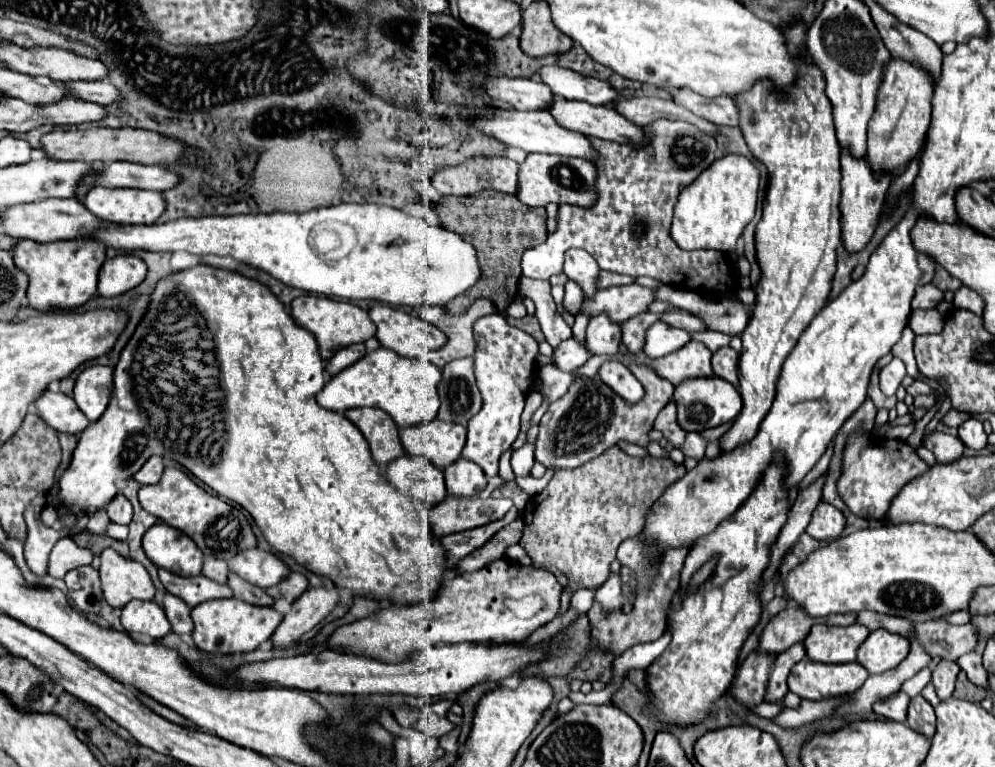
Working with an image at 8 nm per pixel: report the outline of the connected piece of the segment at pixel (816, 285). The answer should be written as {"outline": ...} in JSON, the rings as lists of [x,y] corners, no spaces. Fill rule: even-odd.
{"outline":[[[809,65],[799,75],[799,81],[795,83],[791,97],[781,99],[769,81],[759,81],[749,93],[739,95],[735,103],[739,105],[739,113],[741,113],[739,127],[743,131],[747,147],[751,149],[753,157],[767,167],[769,187],[763,199],[763,217],[755,229],[757,263],[761,269],[761,277],[755,287],[757,299],[751,319],[745,331],[741,333],[743,351],[739,357],[739,375],[743,381],[739,381],[739,391],[743,397],[743,409],[733,421],[731,429],[723,433],[719,439],[723,453],[749,443],[757,435],[759,425],[769,413],[771,403],[775,399],[775,383],[781,375],[781,367],[787,355],[797,345],[797,339],[805,331],[809,321],[815,317],[815,313],[819,313],[825,307],[829,299],[831,281],[837,263],[837,247],[843,241],[843,249],[847,253],[859,253],[869,243],[869,239],[875,233],[875,227],[879,225],[885,193],[891,185],[889,175],[875,179],[865,159],[853,159],[847,151],[841,151],[835,139],[833,111],[831,111],[831,103],[827,103],[825,79],[819,67]]]}

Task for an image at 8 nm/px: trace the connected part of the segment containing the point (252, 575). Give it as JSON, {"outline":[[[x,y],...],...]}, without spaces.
{"outline":[[[257,547],[237,553],[227,565],[231,573],[237,573],[241,579],[261,589],[281,583],[291,573],[289,567],[277,555],[261,551]]]}

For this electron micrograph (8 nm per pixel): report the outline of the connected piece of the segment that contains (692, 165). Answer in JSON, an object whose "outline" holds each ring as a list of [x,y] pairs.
{"outline":[[[661,119],[651,129],[651,139],[645,145],[619,145],[603,139],[593,139],[593,147],[599,153],[595,163],[597,167],[597,193],[599,201],[591,209],[581,209],[573,205],[559,205],[559,225],[557,231],[547,237],[545,243],[531,247],[523,253],[523,275],[529,279],[549,279],[551,275],[561,273],[563,253],[571,247],[585,249],[603,271],[631,275],[631,277],[655,277],[677,289],[695,289],[709,295],[731,297],[735,299],[737,277],[731,273],[731,261],[719,251],[681,251],[669,235],[673,205],[683,187],[693,183],[697,175],[715,161],[717,143],[713,137],[699,131],[695,125],[685,121],[667,121]]]}

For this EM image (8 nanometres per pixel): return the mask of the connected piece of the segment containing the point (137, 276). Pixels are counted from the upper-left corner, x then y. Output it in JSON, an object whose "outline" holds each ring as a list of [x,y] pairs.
{"outline":[[[135,255],[107,259],[99,271],[99,295],[115,297],[137,287],[147,275],[147,265]]]}

